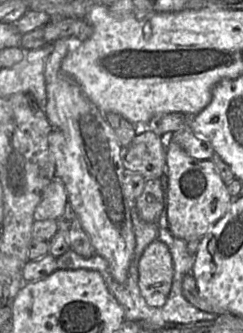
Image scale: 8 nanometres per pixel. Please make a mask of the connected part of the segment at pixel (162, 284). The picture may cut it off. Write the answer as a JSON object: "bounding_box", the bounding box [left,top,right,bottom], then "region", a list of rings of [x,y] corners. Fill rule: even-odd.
{"bounding_box":[138,239,174,307],"region":[[[160,239],[152,241],[138,261],[138,286],[146,303],[162,307],[170,293],[174,274],[172,255]]]}

